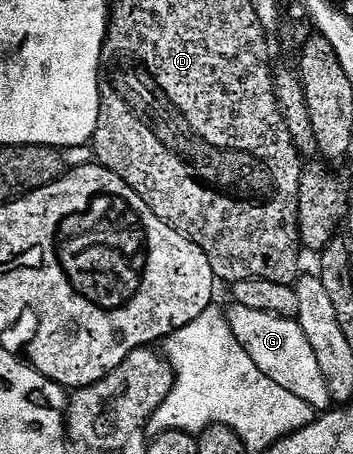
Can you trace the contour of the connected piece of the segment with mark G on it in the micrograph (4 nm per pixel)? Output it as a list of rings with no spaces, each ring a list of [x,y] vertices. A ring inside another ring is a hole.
[[[234,302],[231,308],[225,309],[226,321],[236,334],[236,342],[244,346],[248,358],[260,366],[276,386],[284,386],[312,406],[315,413],[331,411],[332,401],[328,394],[328,382],[324,382],[324,373],[320,371],[320,362],[316,362],[316,354],[312,350],[308,338],[304,338],[304,330],[298,325],[297,319],[278,317],[276,314],[265,313],[264,310],[249,309],[240,302]]]

